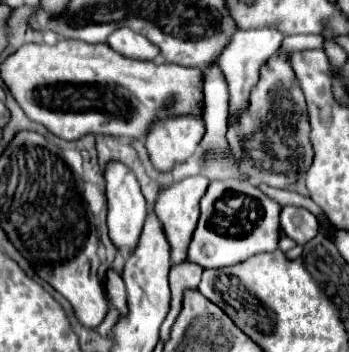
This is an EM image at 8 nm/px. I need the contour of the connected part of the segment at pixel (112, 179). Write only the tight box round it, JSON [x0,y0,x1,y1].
[104,161,146,253]

